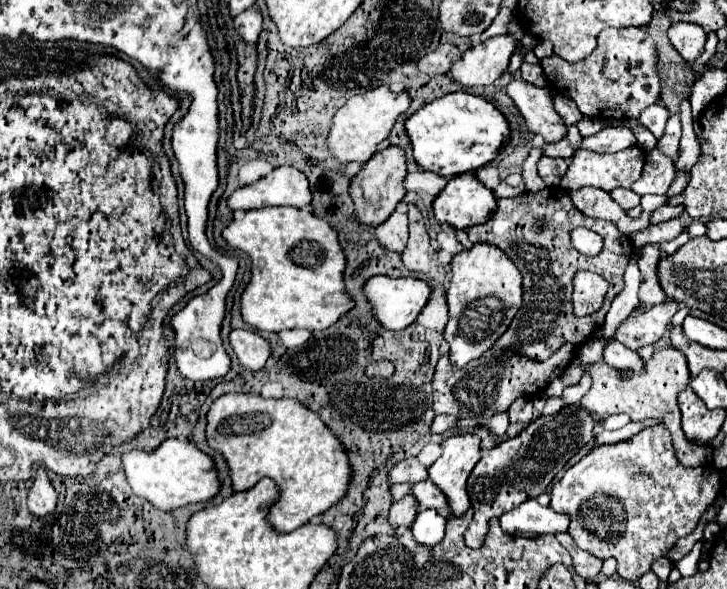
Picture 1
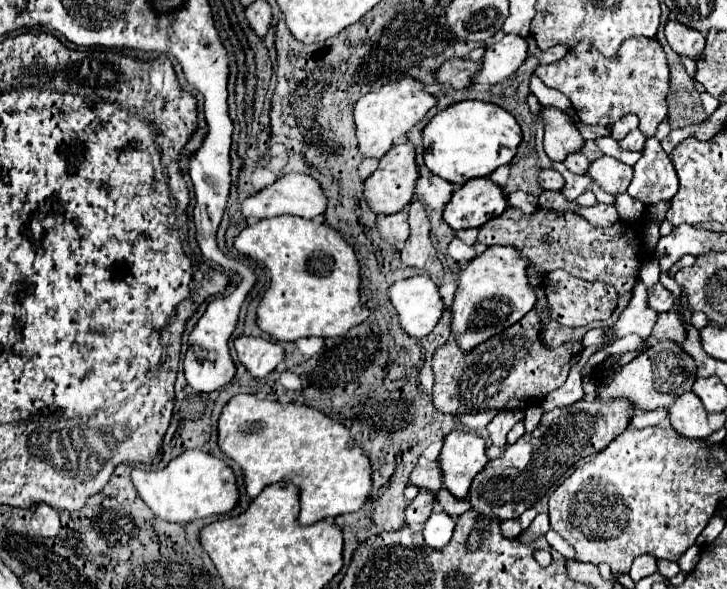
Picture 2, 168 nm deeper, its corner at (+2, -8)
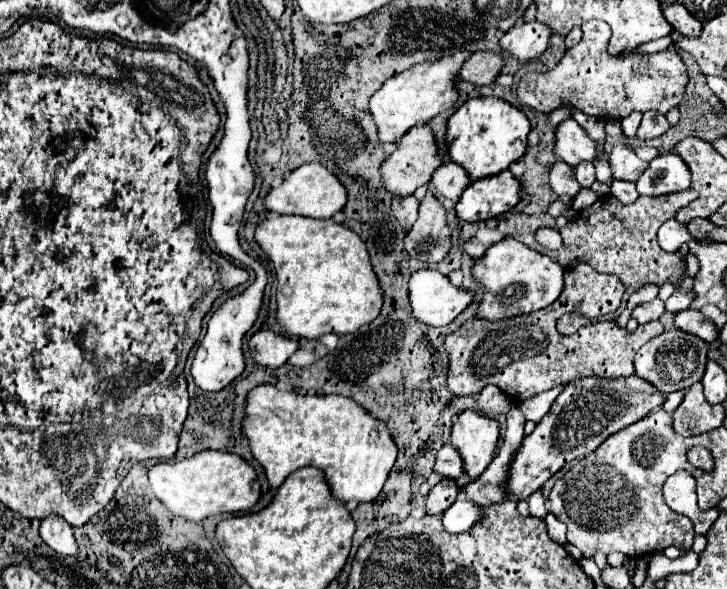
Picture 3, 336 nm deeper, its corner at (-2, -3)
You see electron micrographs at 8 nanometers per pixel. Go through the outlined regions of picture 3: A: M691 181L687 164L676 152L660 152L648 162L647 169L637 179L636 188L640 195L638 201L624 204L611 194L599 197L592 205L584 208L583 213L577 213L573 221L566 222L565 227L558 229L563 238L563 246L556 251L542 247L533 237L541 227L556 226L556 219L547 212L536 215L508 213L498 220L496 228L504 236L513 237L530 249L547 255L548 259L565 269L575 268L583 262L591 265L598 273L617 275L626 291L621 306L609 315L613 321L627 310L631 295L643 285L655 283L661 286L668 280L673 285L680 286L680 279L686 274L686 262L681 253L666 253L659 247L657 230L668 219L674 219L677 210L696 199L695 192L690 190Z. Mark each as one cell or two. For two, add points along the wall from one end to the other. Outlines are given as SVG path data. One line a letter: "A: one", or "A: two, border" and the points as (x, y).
A: two, border (689, 189), (686, 188), (681, 191), (656, 196), (640, 196)

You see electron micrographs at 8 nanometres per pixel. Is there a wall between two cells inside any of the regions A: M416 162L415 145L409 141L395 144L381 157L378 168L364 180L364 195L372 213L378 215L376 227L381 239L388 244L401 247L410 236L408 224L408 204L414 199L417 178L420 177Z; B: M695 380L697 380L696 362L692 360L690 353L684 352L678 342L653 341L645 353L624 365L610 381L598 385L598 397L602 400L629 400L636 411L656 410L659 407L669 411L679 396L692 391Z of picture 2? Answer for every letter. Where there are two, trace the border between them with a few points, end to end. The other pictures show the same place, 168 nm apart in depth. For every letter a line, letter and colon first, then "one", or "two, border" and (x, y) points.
A: two, border (406, 208), (393, 213), (378, 215)
B: one

